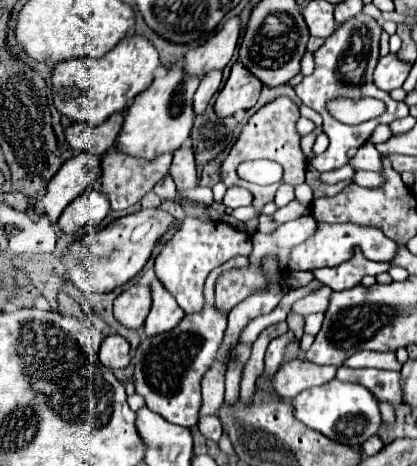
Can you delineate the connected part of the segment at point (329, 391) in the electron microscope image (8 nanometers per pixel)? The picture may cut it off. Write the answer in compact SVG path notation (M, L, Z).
M336 378L318 388L300 392L296 398L290 400L290 404L294 408L294 416L298 416L298 420L304 426L308 426L310 430L318 430L326 438L346 444L354 450L360 450L360 446L378 432L380 422L382 422L378 400L364 386L340 382Z

